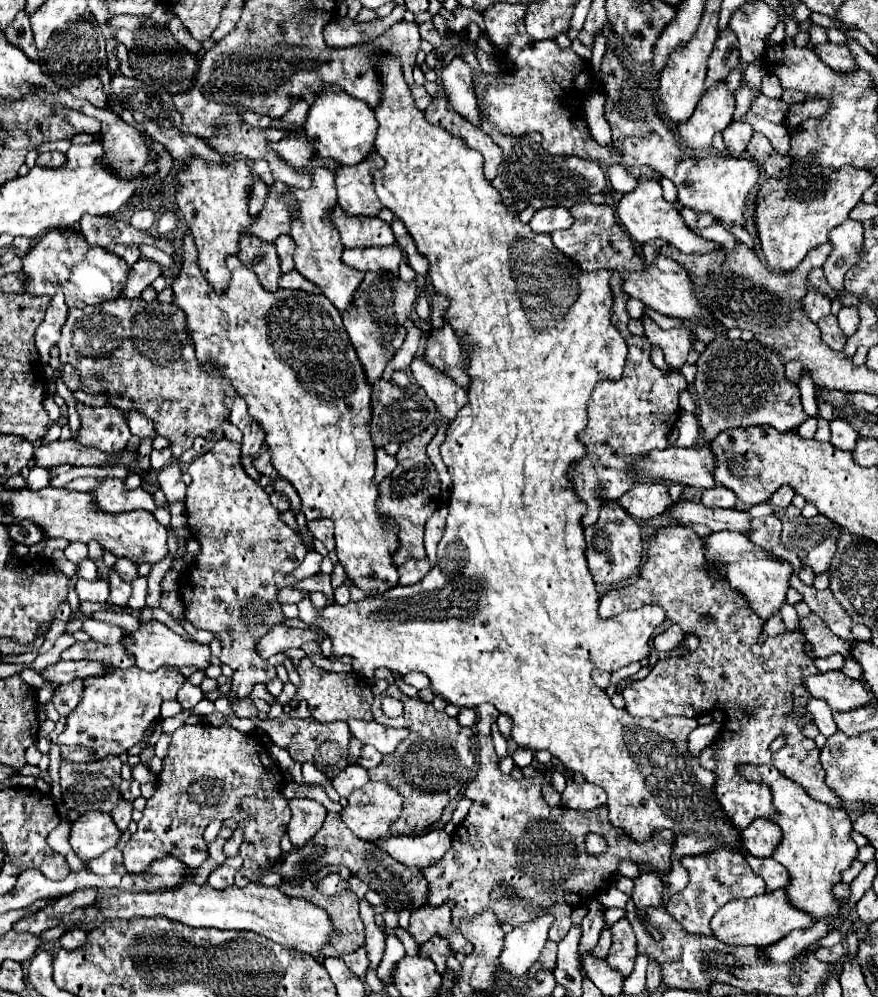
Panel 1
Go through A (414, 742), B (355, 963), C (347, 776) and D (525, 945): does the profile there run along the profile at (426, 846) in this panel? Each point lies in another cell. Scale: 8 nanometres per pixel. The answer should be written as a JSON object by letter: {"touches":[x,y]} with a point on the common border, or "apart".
{"A":{"touches":[408,834]},"B":"apart","C":"apart","D":"apart"}

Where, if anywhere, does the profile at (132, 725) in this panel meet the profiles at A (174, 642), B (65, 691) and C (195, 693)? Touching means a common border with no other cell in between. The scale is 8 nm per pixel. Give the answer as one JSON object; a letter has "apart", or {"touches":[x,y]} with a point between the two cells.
{"A":{"touches":[157,669]},"B":{"touches":[79,701]},"C":{"touches":[179,689]}}

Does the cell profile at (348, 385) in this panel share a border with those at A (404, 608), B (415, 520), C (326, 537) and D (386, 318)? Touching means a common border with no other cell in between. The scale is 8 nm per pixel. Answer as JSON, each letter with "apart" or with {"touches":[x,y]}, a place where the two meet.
{"A":{"touches":[384,592]},"B":{"touches":[394,521]},"C":{"touches":[333,529]},"D":{"touches":[354,349]}}

